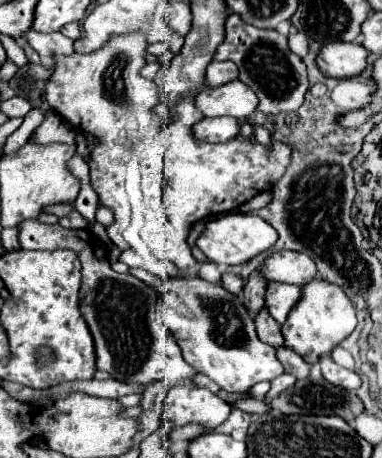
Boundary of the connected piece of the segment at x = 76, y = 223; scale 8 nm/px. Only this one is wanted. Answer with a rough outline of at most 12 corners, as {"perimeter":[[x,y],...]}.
{"perimeter":[[78,211],[62,217],[60,225],[66,229],[84,229],[84,217]]}

